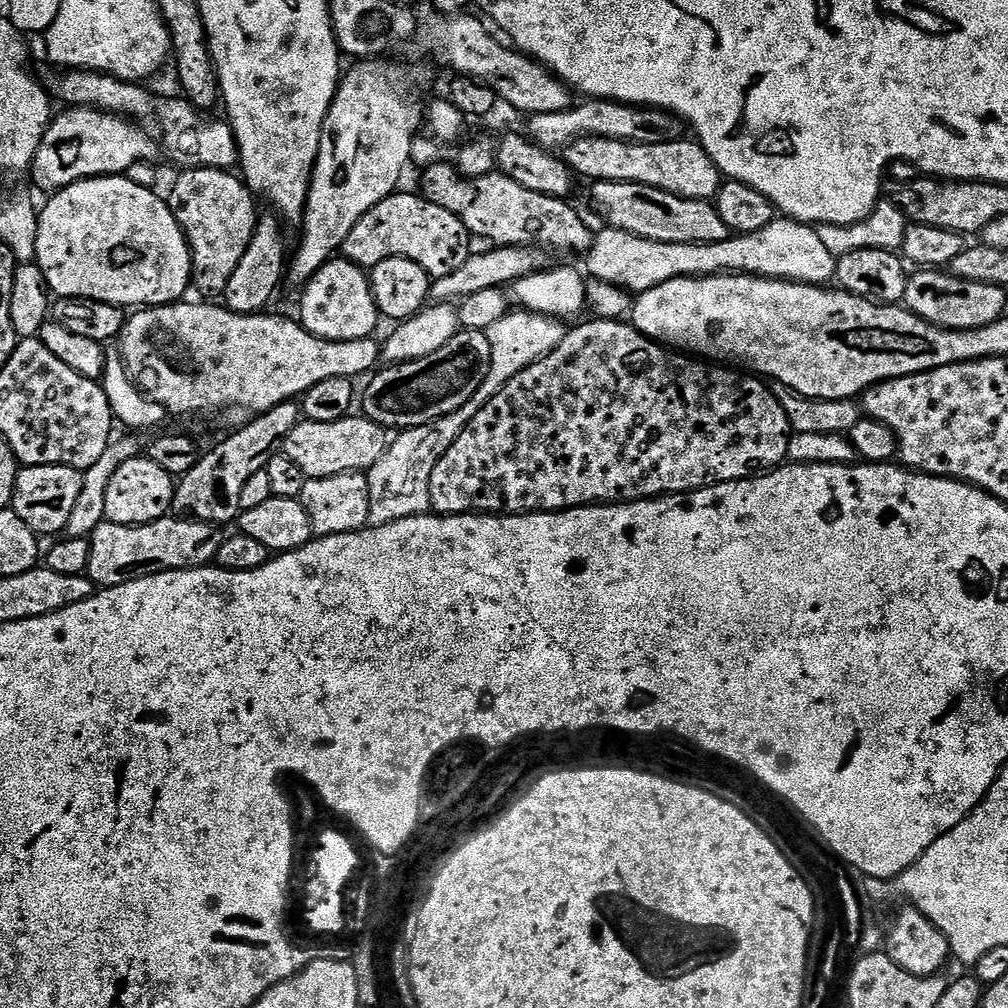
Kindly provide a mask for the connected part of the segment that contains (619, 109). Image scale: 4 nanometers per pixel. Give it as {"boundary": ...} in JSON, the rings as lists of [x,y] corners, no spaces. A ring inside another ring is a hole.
{"boundary":[[[585,99],[583,102],[558,114],[538,114],[527,121],[527,135],[541,148],[563,150],[583,136],[597,136],[621,140],[627,144],[665,144],[679,140],[686,128],[680,117],[658,108],[638,108],[635,104],[619,104],[617,100]],[[584,103],[584,104],[580,104]]]}

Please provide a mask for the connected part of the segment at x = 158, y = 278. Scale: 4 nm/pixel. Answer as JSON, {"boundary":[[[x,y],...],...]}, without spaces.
{"boundary":[[[123,174],[119,176],[94,176],[86,180],[80,180],[76,184],[71,184],[61,188],[59,192],[51,197],[52,200],[45,208],[39,209],[38,215],[38,242],[36,243],[35,263],[40,265],[42,274],[46,278],[49,289],[57,297],[77,296],[87,300],[97,300],[98,302],[110,302],[121,306],[136,304],[132,306],[155,306],[158,304],[175,304],[181,299],[180,296],[192,284],[192,251],[188,248],[188,240],[184,236],[180,224],[174,218],[172,209],[168,206],[168,201],[163,195],[151,192],[149,185],[144,182],[127,180]]]}

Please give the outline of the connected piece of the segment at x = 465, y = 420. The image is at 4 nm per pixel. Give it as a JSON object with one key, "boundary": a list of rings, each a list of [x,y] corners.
{"boundary":[[[512,310],[507,316],[498,318],[494,326],[490,326],[486,331],[490,344],[490,370],[486,370],[486,380],[478,390],[474,390],[474,398],[468,399],[463,406],[458,406],[454,414],[446,414],[446,418],[438,418],[426,426],[414,426],[405,428],[399,433],[400,436],[391,441],[388,449],[374,462],[374,466],[368,469],[368,485],[370,486],[370,514],[368,524],[389,524],[402,518],[411,516],[423,516],[431,509],[430,502],[430,474],[434,474],[434,466],[454,446],[458,434],[466,430],[468,423],[514,378],[514,374],[522,374],[526,366],[538,362],[558,342],[562,342],[566,331],[565,325],[557,317],[543,316],[537,312],[527,310]]]}

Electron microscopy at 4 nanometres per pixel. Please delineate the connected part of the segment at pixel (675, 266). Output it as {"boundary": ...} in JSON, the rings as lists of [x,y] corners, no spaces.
{"boundary":[[[777,218],[770,222],[770,226],[754,230],[754,234],[732,234],[728,239],[713,244],[654,242],[621,228],[604,226],[601,232],[593,235],[592,249],[586,253],[587,275],[592,280],[613,284],[629,294],[639,294],[683,276],[721,274],[765,276],[771,280],[824,286],[835,277],[837,259],[826,250],[813,225],[791,218]]]}

